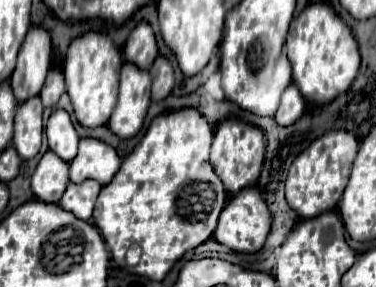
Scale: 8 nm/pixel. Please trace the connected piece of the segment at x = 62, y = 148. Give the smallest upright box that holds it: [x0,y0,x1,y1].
[46,109,78,161]

